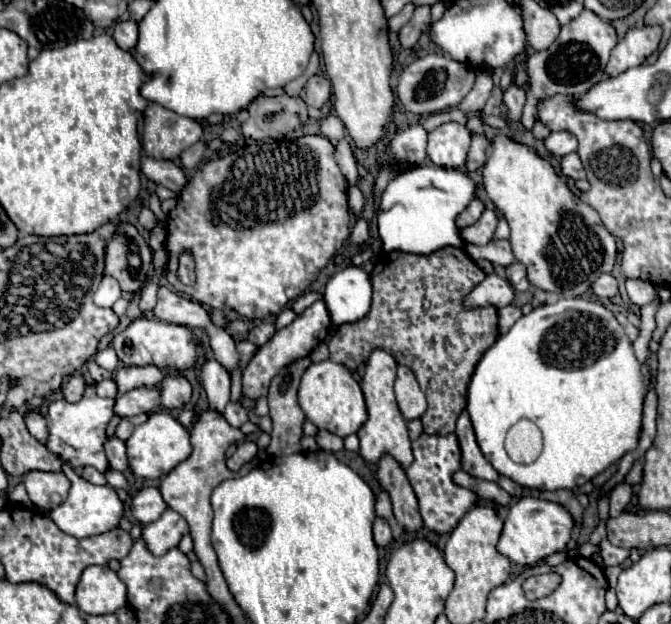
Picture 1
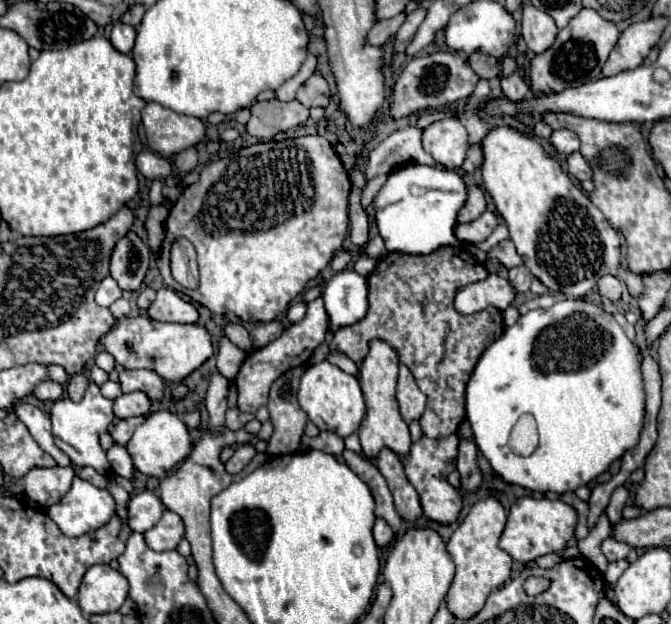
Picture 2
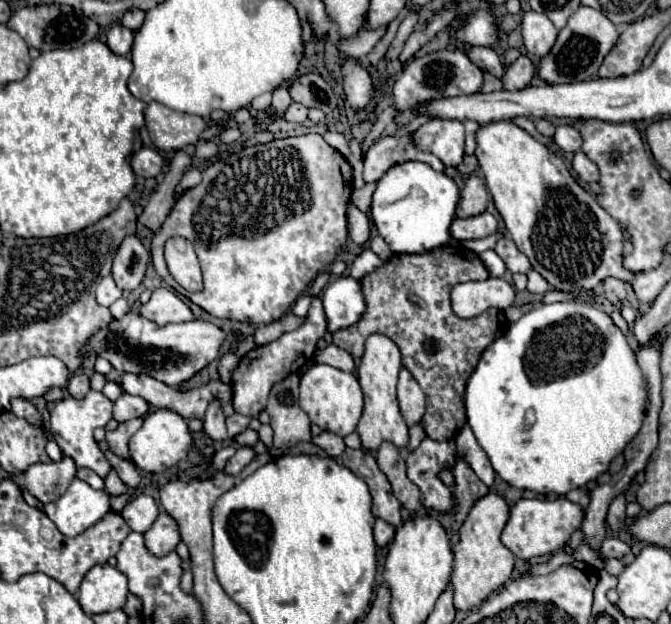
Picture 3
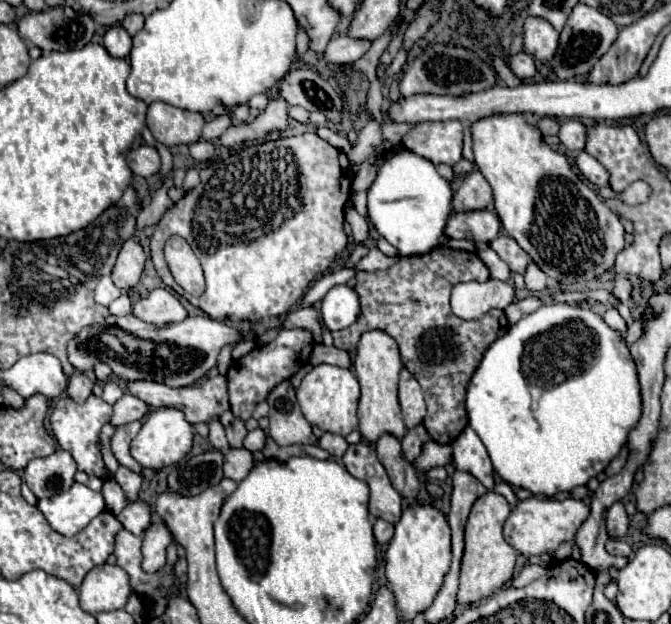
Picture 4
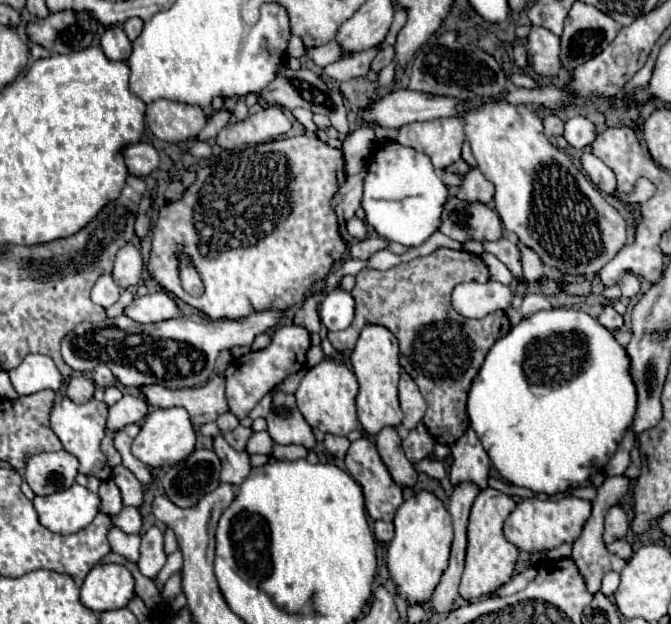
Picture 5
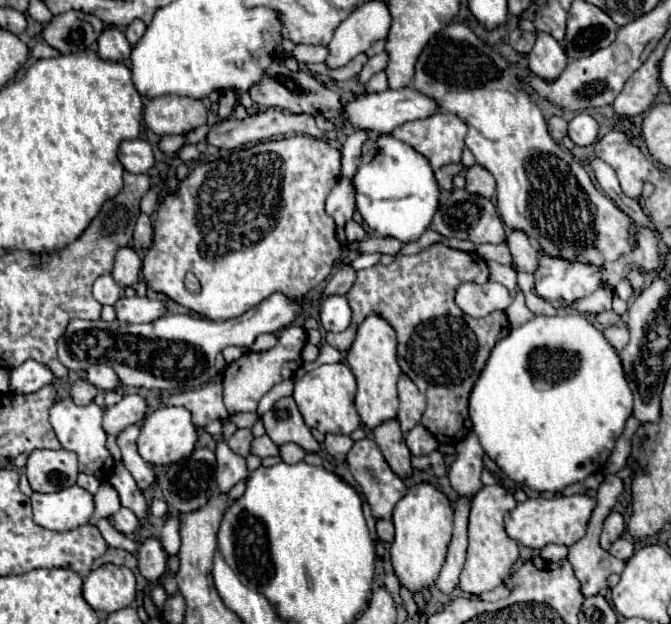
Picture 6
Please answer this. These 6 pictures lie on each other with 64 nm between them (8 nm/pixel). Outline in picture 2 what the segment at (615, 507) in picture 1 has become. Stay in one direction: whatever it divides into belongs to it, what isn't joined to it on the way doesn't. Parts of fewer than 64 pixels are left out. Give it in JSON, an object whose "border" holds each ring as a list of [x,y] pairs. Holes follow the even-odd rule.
{"border":[[[616,488],[616,492],[610,498],[610,504],[606,508],[606,514],[608,514],[612,524],[618,524],[622,520],[622,510],[624,510],[626,500],[628,500],[628,490],[626,488]]]}

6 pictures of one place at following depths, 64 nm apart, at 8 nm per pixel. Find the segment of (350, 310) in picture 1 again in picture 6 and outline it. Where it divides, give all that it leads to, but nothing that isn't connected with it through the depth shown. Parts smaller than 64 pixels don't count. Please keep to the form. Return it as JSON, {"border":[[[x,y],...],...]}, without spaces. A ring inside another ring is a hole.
{"border":[[[328,296],[322,302],[320,322],[328,332],[342,332],[350,326],[350,306],[344,296]]]}

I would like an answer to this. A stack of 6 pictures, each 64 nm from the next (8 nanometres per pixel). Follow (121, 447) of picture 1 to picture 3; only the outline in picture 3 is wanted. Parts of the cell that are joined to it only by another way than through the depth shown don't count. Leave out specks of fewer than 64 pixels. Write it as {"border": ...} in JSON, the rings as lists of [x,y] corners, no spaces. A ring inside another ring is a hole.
{"border":[[[106,452],[106,458],[108,458],[110,464],[116,468],[120,480],[122,480],[128,488],[138,488],[138,484],[140,484],[140,474],[138,474],[138,470],[136,470],[136,466],[134,466],[132,462],[122,460],[122,458],[114,456],[112,452]]]}

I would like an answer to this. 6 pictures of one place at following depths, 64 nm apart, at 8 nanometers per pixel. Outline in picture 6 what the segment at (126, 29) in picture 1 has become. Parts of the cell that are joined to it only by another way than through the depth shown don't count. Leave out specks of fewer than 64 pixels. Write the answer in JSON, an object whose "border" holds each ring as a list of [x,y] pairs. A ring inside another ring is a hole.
{"border":[[[108,26],[98,38],[98,54],[102,60],[122,62],[130,56],[130,50],[132,48],[130,48],[126,36],[114,26]]]}

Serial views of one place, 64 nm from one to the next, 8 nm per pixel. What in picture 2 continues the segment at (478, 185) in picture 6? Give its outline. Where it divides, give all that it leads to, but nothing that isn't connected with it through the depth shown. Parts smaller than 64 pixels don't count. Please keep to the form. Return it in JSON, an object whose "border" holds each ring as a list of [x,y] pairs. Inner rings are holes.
{"border":[[[476,184],[468,186],[468,200],[466,200],[464,208],[458,212],[458,222],[470,222],[470,220],[478,218],[484,210],[486,210],[486,198],[484,198],[482,188]]]}

